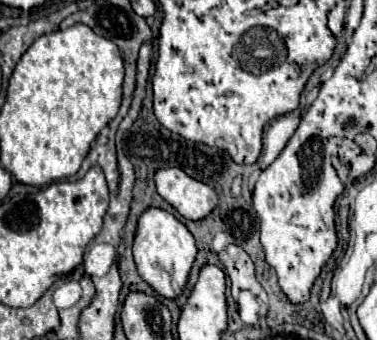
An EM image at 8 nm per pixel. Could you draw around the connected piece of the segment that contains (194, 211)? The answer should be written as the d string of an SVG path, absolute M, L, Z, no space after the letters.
M179 167L155 173L157 193L187 221L203 221L217 207L217 193Z

